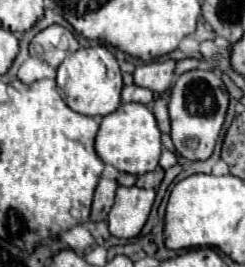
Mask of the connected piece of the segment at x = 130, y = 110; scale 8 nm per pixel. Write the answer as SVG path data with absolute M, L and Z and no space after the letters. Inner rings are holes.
M120 104L114 114L108 114L100 122L100 130L96 134L96 154L102 158L104 164L114 166L120 172L128 172L134 176L152 172L158 166L160 152L162 152L162 132L156 124L154 112L144 104Z

